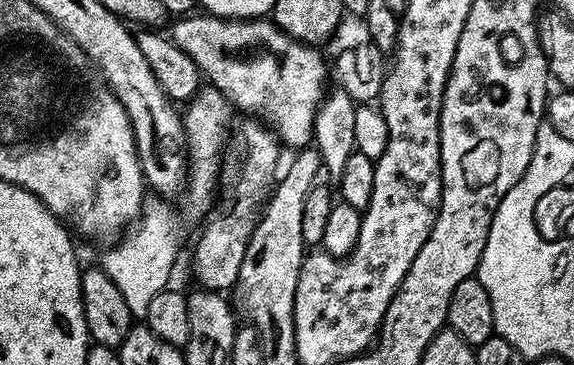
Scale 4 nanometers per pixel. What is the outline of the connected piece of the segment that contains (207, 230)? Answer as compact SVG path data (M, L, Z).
M252 117L245 118L243 121L245 123L240 123L237 127L235 124L234 130L231 132L230 151L232 147L232 156L229 159L227 156L222 163L222 178L218 183L218 191L221 196L225 195L225 199L220 203L220 212L209 217L208 224L201 229L200 236L196 239L196 248L192 251L192 275L200 282L197 284L205 291L228 293L235 288L238 269L242 269L242 257L246 257L246 245L250 241L252 230L256 227L257 212L261 210L262 200L278 175L276 166L280 163L282 144L276 138L275 131Z

